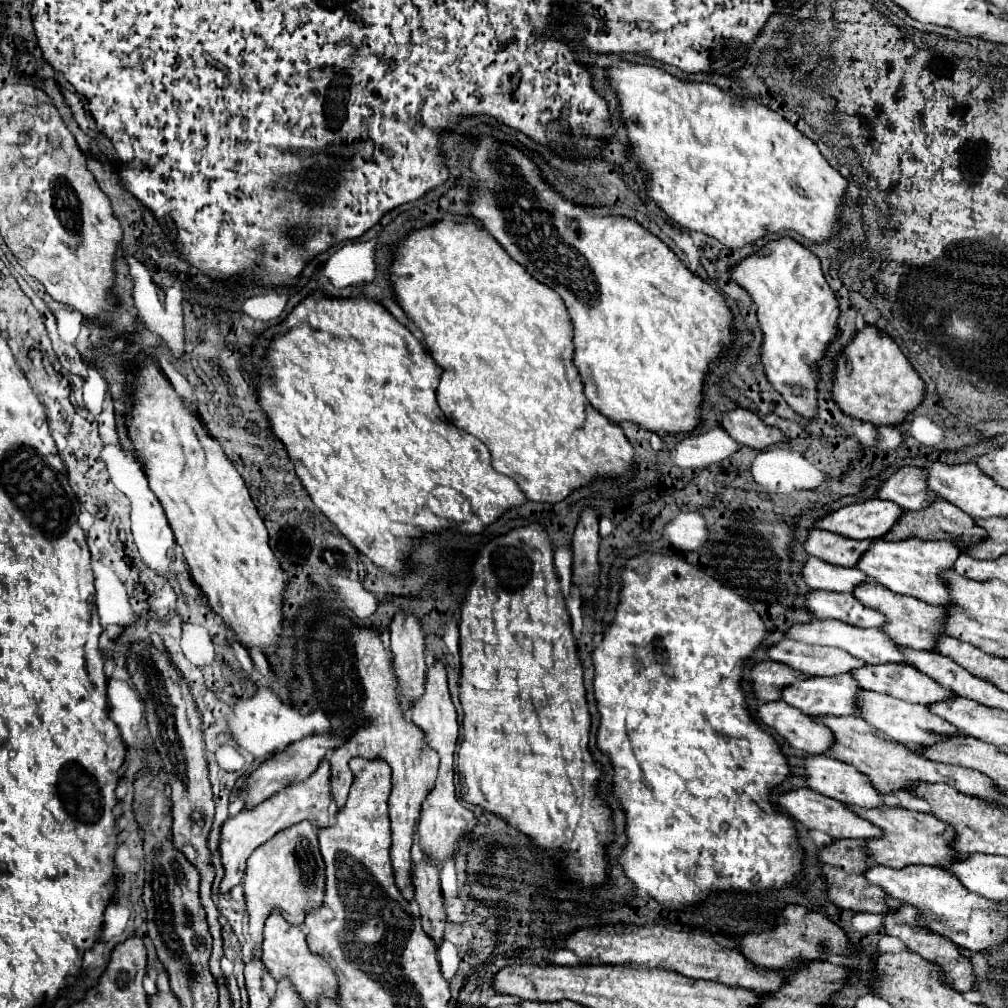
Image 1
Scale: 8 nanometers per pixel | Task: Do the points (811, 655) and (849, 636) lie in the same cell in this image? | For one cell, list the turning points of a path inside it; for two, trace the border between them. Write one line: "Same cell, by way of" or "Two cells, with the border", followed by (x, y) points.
Two cells, with the border (784, 639), (845, 650), (854, 658), (865, 662), (865, 665)

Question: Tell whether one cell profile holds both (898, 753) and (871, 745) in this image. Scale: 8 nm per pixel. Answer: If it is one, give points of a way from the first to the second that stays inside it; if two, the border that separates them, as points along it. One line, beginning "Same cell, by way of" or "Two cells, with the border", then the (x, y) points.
Same cell, by way of (884, 749)

